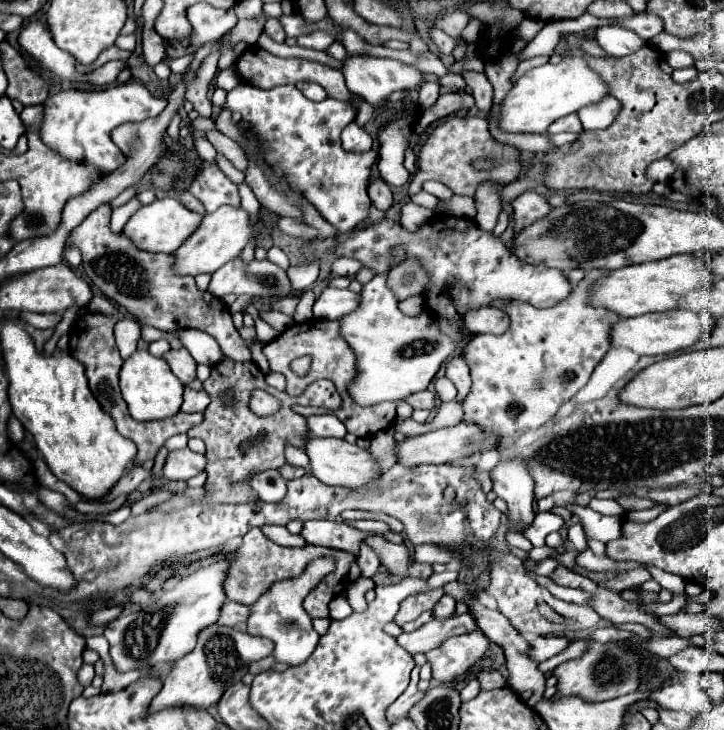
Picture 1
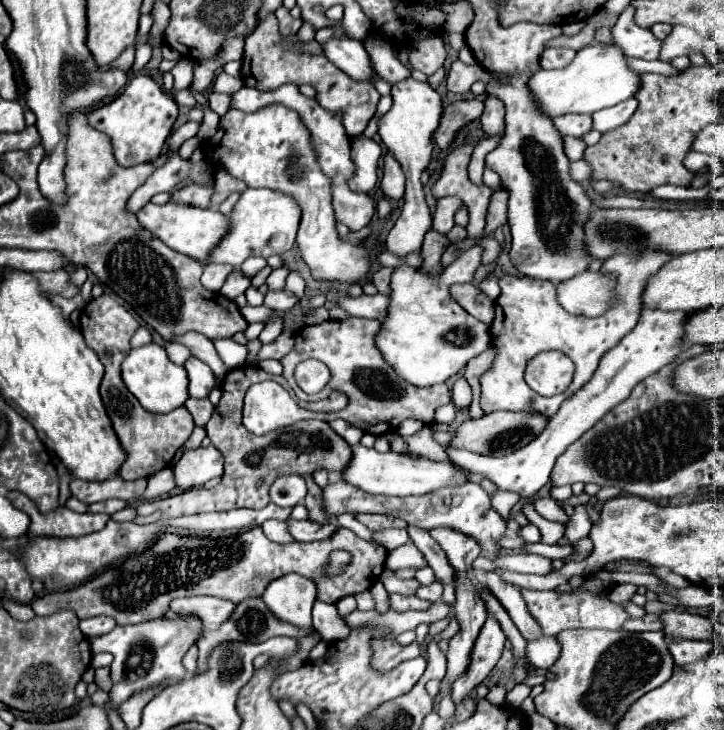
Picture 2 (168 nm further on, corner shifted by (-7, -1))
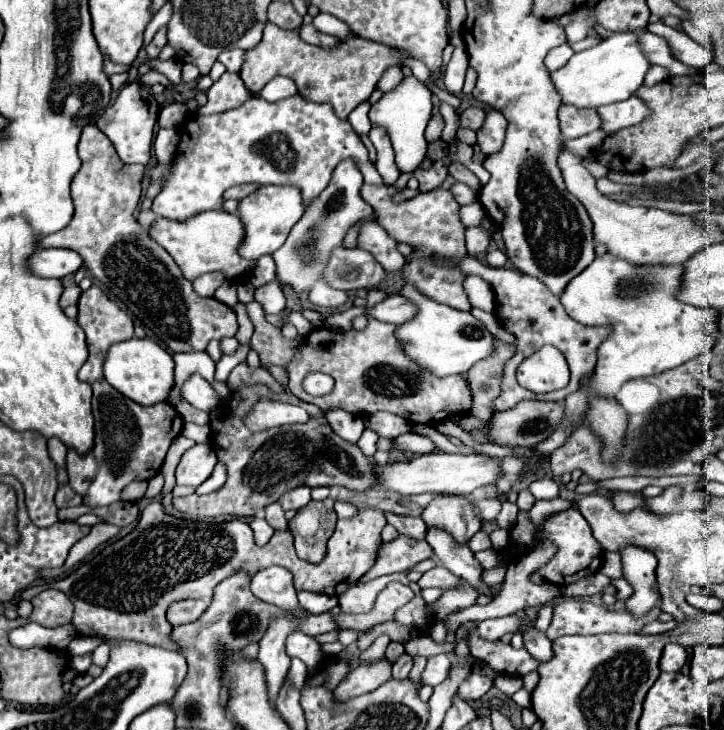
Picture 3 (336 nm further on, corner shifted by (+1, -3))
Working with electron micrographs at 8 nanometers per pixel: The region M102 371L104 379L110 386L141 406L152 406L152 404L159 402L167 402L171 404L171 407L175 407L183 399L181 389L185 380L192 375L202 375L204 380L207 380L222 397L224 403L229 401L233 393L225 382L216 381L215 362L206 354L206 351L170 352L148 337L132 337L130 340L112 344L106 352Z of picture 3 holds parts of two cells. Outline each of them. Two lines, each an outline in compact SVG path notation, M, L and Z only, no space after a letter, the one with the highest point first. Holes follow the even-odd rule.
M132 337L130 340L123 340L110 346L102 371L106 382L120 394L141 406L152 406L159 402L167 402L170 390L174 386L175 362L171 352L159 346L154 340L148 337Z
M186 350L171 352L172 359L175 362L174 386L170 390L167 403L175 407L181 403L182 386L185 384L187 377L192 375L202 375L214 390L222 397L222 401L227 402L233 391L228 388L225 382L216 381L215 379L215 362L206 354L204 350Z

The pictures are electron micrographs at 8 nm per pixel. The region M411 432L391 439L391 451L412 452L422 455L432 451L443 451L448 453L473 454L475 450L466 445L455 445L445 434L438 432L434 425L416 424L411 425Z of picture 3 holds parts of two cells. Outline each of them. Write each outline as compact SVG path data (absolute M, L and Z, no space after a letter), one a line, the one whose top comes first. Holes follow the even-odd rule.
M431 424L411 425L410 431L427 436L429 440L432 441L432 443L434 443L434 446L436 446L437 451L459 454L475 453L475 450L469 448L469 446L466 445L457 446L453 444L450 440L448 440L448 437L445 436L445 434L438 432L434 428L434 425Z
M406 432L406 434L391 439L391 451L396 452L412 452L412 454L422 455L427 452L437 451L434 443L427 436Z

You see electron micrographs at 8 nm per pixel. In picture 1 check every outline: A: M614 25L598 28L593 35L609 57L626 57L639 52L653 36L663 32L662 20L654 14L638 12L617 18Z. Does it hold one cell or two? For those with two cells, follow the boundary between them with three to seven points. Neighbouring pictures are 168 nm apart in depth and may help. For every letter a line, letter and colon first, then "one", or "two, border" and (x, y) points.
A: two, border (615, 24), (630, 28), (647, 40)

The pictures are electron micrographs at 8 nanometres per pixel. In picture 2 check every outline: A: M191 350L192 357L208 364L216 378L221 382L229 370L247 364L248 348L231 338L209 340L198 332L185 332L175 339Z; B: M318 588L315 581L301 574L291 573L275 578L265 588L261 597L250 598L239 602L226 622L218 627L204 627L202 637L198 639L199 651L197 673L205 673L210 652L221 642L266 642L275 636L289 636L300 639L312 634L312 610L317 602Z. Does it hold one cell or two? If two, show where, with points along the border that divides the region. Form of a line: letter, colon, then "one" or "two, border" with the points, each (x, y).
A: two, border (213, 341), (213, 348), (217, 356), (228, 370)
B: two, border (261, 596), (264, 605), (275, 617), (285, 623), (304, 628), (308, 632)

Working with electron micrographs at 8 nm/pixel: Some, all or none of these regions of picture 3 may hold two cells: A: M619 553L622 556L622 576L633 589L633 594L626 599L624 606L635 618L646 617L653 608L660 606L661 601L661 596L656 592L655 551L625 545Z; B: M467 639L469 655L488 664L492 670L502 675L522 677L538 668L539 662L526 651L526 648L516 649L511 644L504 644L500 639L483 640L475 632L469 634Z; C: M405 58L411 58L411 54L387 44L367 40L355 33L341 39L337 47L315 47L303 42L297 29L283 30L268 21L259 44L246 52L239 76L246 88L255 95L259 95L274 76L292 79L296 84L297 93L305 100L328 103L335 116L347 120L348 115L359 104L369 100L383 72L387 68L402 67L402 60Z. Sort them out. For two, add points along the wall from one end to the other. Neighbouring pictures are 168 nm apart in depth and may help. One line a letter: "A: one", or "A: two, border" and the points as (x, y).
A: one
B: one
C: one

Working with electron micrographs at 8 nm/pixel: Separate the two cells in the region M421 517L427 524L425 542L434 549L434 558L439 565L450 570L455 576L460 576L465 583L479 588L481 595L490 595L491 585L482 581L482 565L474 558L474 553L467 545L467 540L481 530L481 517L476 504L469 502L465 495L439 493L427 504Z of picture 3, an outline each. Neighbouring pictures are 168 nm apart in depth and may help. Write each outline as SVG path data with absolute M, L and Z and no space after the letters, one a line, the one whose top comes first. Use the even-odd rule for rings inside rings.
M436 494L421 517L427 527L443 528L458 543L467 543L473 534L481 530L478 508L465 495Z
M426 527L425 542L434 549L439 565L460 576L465 583L479 588L481 595L490 595L491 585L482 581L482 565L474 558L474 553L467 543L458 543L443 528Z

